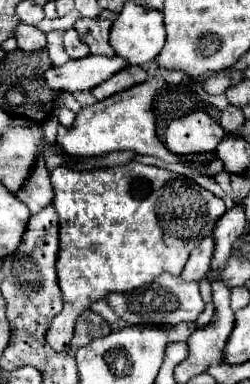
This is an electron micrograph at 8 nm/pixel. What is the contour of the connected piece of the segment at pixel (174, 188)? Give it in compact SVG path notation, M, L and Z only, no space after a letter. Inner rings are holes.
M128 162L106 170L78 172L68 166L58 166L50 174L54 186L52 206L60 222L60 248L56 258L58 284L64 296L64 310L52 320L46 340L56 352L68 350L74 334L76 318L90 308L92 302L106 298L110 292L128 292L150 284L162 272L180 274L194 246L214 228L216 220L226 212L224 202L212 192L200 188L196 182L186 180L170 170Z

